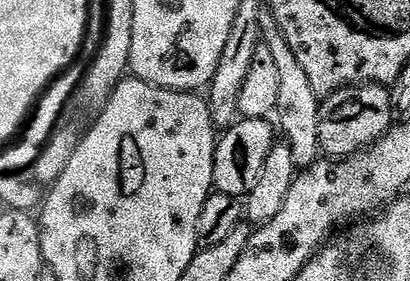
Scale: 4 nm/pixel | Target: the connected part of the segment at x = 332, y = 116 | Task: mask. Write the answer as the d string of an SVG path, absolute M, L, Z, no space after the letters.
M354 84L351 88L339 88L323 97L320 105L318 138L320 150L328 158L347 158L372 147L394 123L394 96L383 84Z

